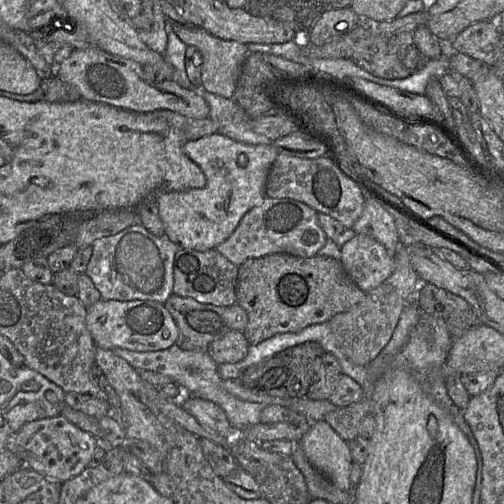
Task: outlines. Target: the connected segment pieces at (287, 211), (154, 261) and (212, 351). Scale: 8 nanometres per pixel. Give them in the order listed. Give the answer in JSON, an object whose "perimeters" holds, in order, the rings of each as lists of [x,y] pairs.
{"perimeters":[[[[265,197],[263,202],[250,209],[240,220],[234,232],[215,250],[236,267],[246,260],[275,253],[301,258],[318,255],[327,237],[318,221],[318,212],[303,202],[289,198]]],[[[141,224],[95,240],[86,274],[104,300],[152,301],[165,304],[173,294],[174,257],[179,247],[165,235],[155,236]]],[[[229,329],[221,338],[210,344],[207,353],[217,365],[233,364],[246,357],[248,347],[249,343],[243,332]]]]}

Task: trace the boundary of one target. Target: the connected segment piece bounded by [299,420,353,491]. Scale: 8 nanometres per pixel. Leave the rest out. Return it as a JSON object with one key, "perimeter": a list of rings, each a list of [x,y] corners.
{"perimeter":[[[324,420],[313,422],[299,444],[310,464],[337,488],[351,490],[353,460],[347,442]]]}

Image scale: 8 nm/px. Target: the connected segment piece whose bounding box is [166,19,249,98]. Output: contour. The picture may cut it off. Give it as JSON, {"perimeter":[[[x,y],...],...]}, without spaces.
{"perimeter":[[[166,19],[167,34],[170,29],[174,31],[178,38],[187,46],[195,46],[200,50],[203,57],[201,78],[204,89],[225,98],[233,98],[242,66],[249,54],[248,44],[234,40],[224,40],[210,34],[201,27],[194,25],[178,25]]]}

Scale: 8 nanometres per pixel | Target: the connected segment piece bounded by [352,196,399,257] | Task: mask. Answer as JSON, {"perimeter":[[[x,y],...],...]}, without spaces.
{"perimeter":[[[366,196],[364,208],[354,223],[355,234],[370,236],[381,243],[386,251],[395,256],[399,236],[391,214],[375,199]]]}

